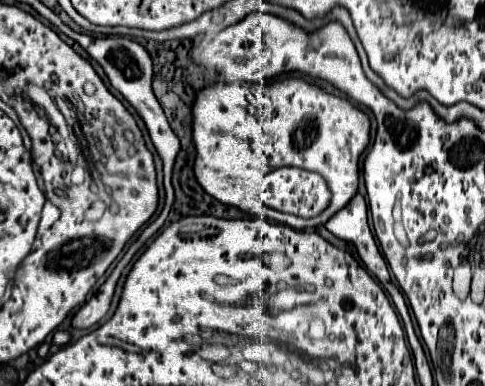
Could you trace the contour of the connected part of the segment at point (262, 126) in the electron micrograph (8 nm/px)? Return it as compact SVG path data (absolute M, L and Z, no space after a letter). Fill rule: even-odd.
M287 76L261 83L237 82L237 84L223 84L215 82L195 92L195 100L191 106L193 114L193 144L195 144L195 178L201 184L201 188L213 196L215 200L235 206L243 212L287 224L295 230L305 230L313 226L325 224L331 216L335 216L341 208L349 204L349 200L357 194L359 188L359 158L369 146L369 132L371 122L365 112L361 112L349 98L343 96L329 96L321 86L307 82L299 76ZM279 166L301 166L313 172L319 172L333 194L333 200L325 212L319 216L305 220L291 214L279 214L267 204L261 204L259 200L259 182L265 174Z

